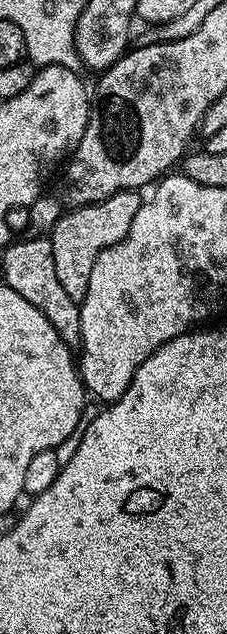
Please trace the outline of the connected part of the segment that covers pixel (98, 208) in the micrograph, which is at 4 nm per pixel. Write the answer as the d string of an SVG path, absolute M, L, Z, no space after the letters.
M128 191L80 209L66 210L59 222L50 229L57 279L61 283L61 288L69 294L69 299L83 302L89 291L89 274L93 272L93 263L97 263L97 255L113 247L113 243L125 239L129 223L133 223L133 215L137 215L141 204L139 196L138 192Z

